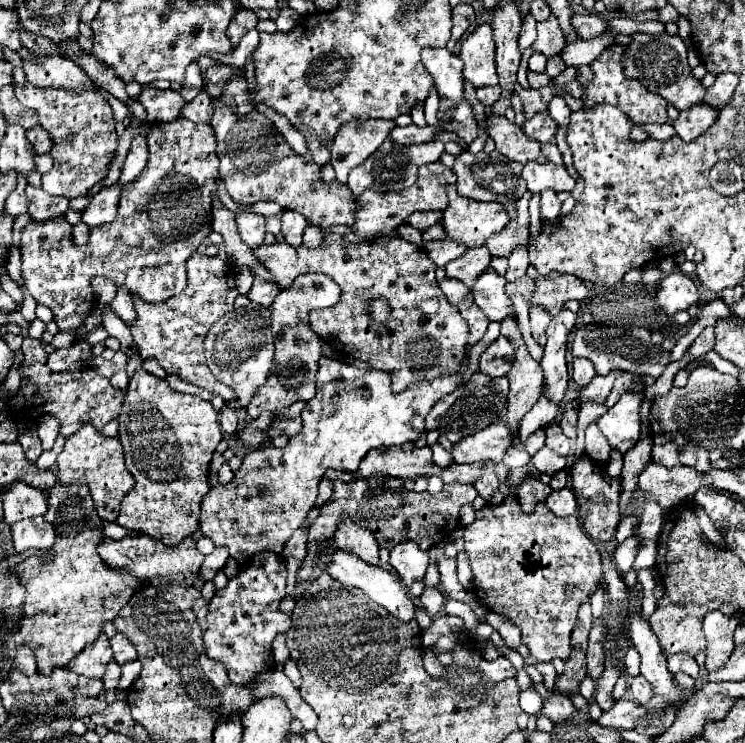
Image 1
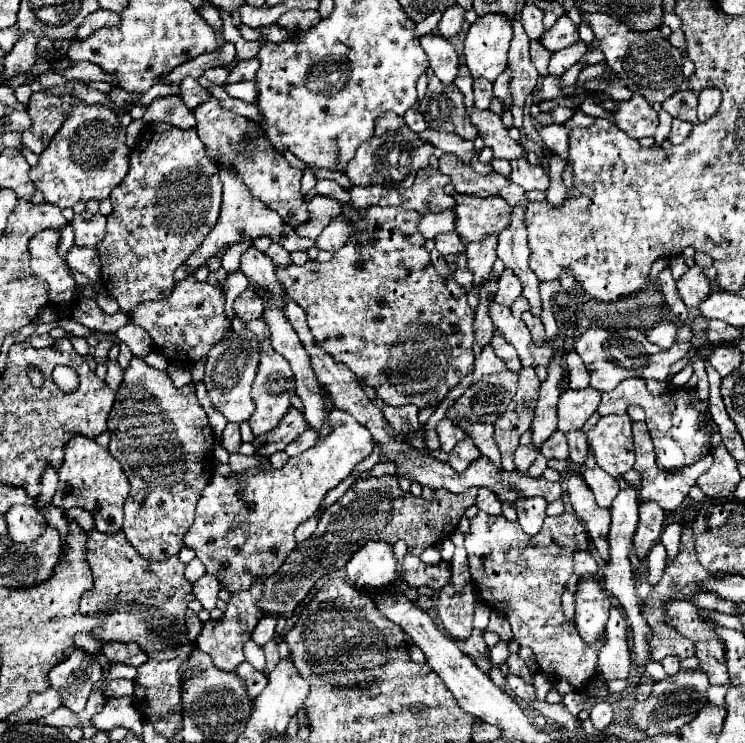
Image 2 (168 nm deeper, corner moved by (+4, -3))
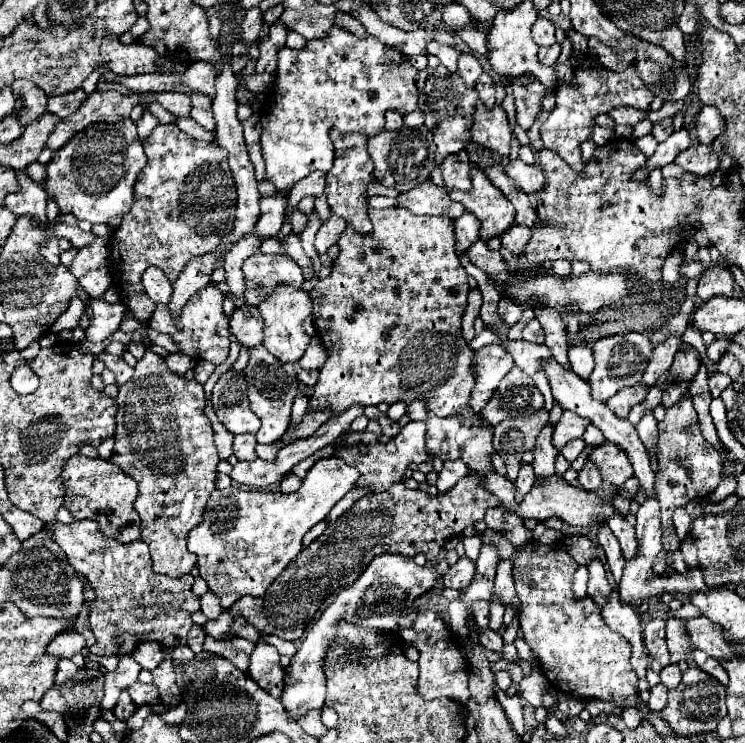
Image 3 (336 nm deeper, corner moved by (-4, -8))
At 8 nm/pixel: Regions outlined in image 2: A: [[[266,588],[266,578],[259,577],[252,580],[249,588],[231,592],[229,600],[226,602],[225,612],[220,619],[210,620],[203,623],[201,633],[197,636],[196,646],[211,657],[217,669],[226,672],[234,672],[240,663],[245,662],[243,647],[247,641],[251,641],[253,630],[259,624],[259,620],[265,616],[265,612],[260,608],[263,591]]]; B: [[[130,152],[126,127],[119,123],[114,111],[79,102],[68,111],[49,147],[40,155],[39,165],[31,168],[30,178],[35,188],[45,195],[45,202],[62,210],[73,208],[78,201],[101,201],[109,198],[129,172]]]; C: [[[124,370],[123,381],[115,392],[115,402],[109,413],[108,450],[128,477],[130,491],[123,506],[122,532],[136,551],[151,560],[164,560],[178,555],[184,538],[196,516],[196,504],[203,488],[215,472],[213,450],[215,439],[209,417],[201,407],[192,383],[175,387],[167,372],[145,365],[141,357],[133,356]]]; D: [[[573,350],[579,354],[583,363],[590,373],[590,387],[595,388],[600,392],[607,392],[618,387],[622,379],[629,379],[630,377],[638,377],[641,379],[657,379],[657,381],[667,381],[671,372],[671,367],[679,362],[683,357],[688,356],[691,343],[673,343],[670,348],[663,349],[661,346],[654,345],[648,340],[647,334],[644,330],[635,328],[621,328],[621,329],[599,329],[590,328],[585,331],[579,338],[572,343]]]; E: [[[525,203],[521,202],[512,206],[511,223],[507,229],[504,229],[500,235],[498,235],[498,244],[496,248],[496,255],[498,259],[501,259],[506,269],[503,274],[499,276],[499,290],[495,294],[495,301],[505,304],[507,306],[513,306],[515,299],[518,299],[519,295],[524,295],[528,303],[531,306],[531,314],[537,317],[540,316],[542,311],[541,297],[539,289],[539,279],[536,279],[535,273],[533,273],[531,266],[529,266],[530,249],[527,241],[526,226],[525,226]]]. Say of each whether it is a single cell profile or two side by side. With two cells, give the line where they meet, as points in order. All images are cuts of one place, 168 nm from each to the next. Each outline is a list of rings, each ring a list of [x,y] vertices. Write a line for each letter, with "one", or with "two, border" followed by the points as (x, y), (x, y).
A: one
B: one
C: one
D: one
E: two, border (506, 268), (509, 268), (518, 277), (522, 293)

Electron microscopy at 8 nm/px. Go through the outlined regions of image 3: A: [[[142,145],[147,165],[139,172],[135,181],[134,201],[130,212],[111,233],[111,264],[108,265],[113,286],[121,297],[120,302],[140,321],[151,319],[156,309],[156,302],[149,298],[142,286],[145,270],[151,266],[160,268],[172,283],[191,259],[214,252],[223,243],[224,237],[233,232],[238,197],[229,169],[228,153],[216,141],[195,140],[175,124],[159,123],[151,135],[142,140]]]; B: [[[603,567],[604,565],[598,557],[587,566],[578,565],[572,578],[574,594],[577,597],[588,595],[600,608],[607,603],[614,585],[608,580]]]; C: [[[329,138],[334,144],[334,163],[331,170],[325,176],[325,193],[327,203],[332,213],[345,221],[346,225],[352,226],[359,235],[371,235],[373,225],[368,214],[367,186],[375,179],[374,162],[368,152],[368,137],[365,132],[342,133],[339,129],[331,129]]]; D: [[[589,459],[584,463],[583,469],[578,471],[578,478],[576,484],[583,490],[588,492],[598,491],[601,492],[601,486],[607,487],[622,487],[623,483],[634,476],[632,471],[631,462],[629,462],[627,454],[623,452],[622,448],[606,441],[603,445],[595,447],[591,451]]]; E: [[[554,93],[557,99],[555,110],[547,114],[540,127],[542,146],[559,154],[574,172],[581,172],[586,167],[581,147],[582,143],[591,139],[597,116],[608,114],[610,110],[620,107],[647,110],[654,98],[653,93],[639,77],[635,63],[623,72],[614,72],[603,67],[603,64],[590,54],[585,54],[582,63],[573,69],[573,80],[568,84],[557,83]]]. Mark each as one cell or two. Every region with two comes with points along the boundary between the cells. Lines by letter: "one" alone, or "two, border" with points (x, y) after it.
A: one
B: two, border (586, 566), (587, 580), (587, 594)
C: one
D: two, border (588, 460), (595, 466), (605, 485)
E: one

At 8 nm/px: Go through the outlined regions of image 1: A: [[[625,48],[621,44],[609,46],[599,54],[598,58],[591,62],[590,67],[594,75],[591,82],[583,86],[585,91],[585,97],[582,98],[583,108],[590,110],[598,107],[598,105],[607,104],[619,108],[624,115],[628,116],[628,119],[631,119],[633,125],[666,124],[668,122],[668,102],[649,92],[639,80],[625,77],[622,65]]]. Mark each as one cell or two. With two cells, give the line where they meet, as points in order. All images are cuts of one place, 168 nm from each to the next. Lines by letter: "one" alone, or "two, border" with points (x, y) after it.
A: one

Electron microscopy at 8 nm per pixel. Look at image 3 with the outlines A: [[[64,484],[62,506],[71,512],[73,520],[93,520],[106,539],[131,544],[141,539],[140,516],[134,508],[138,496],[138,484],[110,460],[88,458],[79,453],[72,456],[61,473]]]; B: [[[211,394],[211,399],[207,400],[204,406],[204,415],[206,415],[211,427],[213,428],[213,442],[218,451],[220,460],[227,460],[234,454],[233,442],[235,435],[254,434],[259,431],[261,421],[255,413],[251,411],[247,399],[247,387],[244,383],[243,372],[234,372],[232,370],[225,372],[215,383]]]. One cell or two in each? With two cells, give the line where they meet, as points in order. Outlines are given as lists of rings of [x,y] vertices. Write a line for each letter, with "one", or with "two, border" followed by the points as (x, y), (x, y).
A: one
B: two, border (210, 399), (212, 409), (217, 418), (234, 435)

